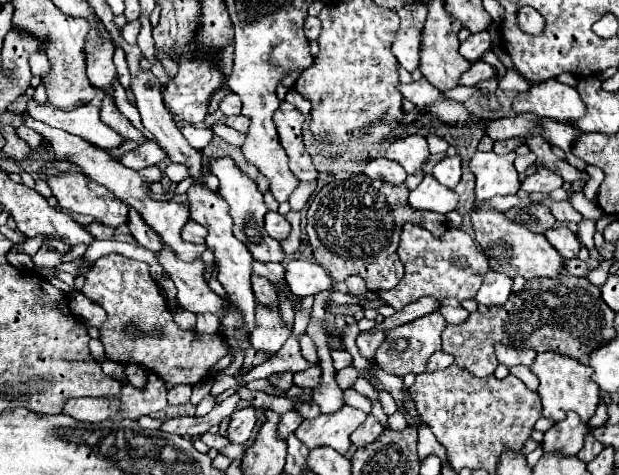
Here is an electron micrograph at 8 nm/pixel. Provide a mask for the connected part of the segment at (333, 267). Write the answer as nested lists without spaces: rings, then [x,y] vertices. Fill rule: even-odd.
[[[355,175],[345,181],[327,183],[313,197],[307,211],[307,235],[315,261],[333,281],[341,283],[351,275],[359,275],[369,291],[393,289],[403,277],[403,263],[395,253],[403,223],[427,227],[435,237],[441,237],[449,229],[445,215],[413,209],[407,203],[407,195],[405,185],[389,185]]]

